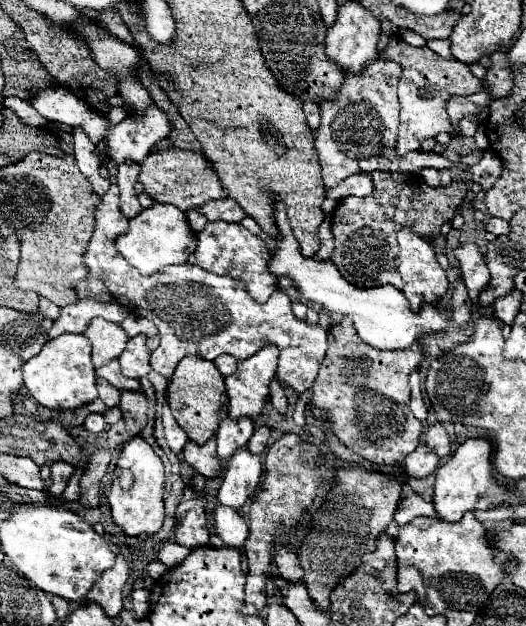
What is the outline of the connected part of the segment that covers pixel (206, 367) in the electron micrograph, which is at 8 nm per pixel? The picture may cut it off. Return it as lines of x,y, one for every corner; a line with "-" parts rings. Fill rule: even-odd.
186,356
184,360
180,360
176,372
168,382
166,398
176,422
186,430
190,440
194,440
196,444
204,444
210,436
214,436
220,420
228,416
228,410
226,410
228,398
226,398
224,378
214,366
214,362
208,362
200,356

